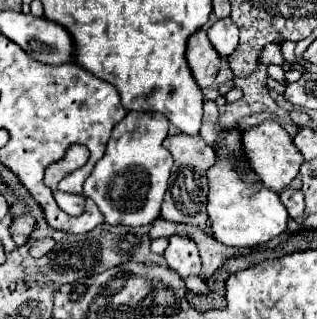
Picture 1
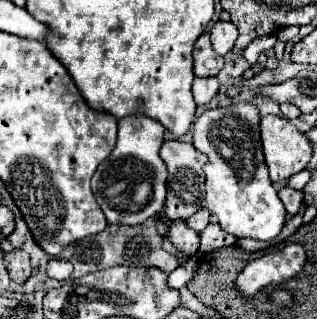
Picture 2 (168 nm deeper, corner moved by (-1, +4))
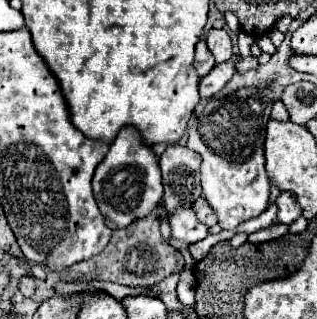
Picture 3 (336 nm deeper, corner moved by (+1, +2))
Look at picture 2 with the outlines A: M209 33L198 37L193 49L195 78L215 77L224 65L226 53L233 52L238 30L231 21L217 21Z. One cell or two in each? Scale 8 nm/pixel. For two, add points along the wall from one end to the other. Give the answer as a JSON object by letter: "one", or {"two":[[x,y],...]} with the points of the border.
{"A":{"two":[[210,34],[210,44],[213,50],[223,58]]}}

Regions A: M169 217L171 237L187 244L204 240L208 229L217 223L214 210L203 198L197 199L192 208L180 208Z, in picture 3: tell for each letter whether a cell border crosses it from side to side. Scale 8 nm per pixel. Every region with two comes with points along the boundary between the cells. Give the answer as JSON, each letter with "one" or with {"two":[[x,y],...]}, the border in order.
{"A":{"two":[[191,208],[195,216],[208,228]]}}

